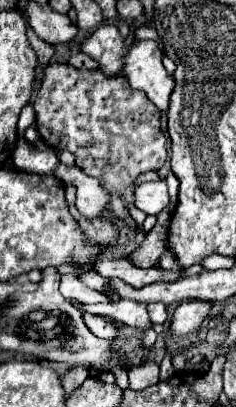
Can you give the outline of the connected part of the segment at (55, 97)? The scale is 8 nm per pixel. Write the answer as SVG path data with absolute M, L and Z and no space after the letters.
M50 63L44 71L44 78L37 98L33 102L36 127L40 139L52 149L70 151L76 157L76 167L86 175L92 175L110 193L110 203L106 211L128 223L132 229L140 231L128 213L128 205L134 205L136 179L146 171L158 171L166 161L166 137L160 129L160 111L146 97L146 93L130 87L124 75L106 75L100 69L86 71L76 69L68 63Z

